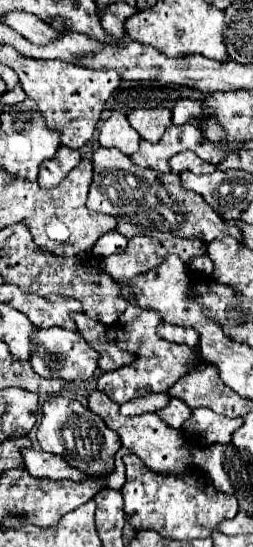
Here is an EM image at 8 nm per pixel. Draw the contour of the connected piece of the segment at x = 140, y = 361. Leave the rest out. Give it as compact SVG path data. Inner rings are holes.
M129 305L125 313L115 323L115 333L117 333L117 345L123 351L129 351L135 355L135 361L131 365L125 365L117 371L103 373L97 381L97 389L103 391L109 399L115 403L123 405L135 397L143 397L147 393L157 393L157 391L167 391L179 377L191 373L197 369L201 363L199 353L195 347L187 345L175 345L157 335L157 327L161 323L161 317L157 311L145 311L143 307Z

